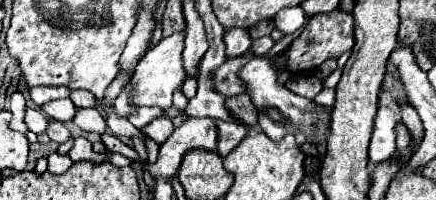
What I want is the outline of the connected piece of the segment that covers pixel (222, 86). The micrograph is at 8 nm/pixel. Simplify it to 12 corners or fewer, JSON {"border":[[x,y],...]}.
{"border":[[254,54],[227,58],[213,70],[213,88],[225,98],[245,92],[237,72]]}

